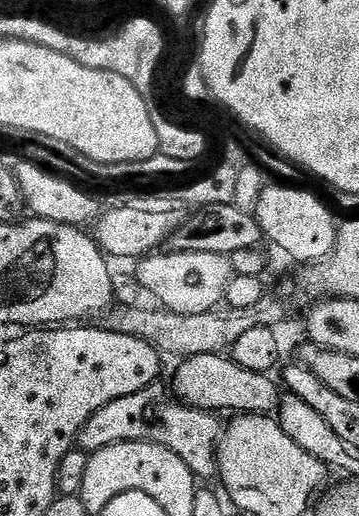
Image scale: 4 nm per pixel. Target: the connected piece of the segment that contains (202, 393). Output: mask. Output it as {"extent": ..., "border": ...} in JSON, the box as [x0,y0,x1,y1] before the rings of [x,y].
{"extent":[172,353,283,415],"border":[[[204,353],[194,357],[186,357],[181,366],[173,373],[172,392],[176,400],[196,409],[204,409],[207,413],[222,415],[240,415],[243,413],[263,413],[273,415],[281,404],[283,389],[272,381],[268,373],[247,371],[246,368],[233,361],[232,356],[220,353]]]}

